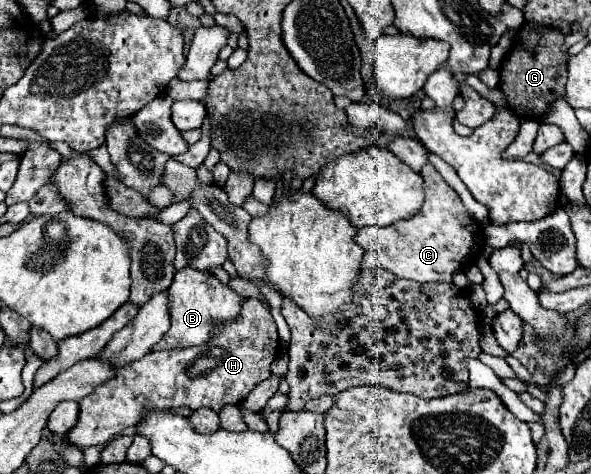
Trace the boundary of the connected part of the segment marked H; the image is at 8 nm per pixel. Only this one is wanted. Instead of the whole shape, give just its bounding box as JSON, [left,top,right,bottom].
[66,298,280,448]

